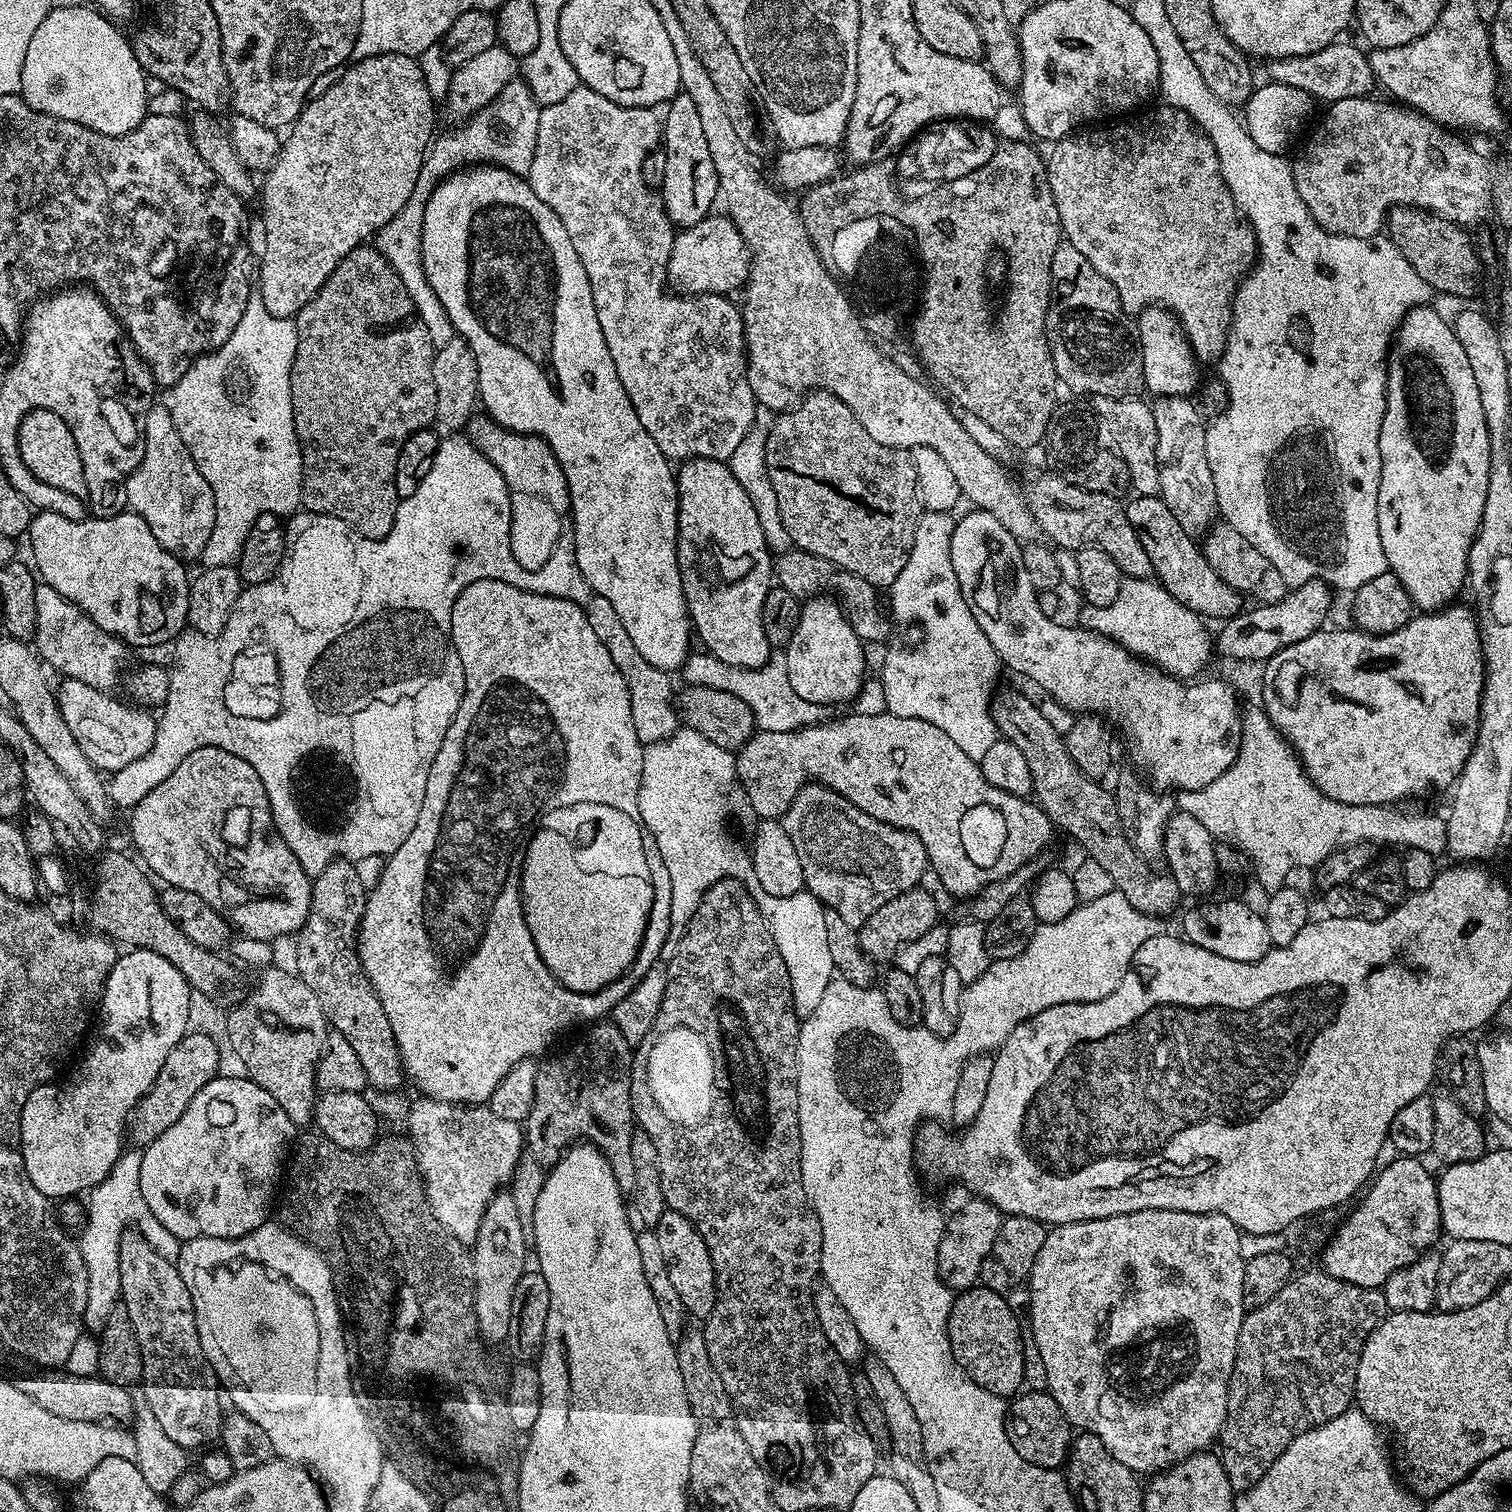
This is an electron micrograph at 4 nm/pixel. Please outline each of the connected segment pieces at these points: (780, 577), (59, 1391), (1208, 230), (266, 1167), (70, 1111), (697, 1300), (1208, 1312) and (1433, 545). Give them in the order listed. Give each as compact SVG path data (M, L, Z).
M793 547L775 557L774 580L777 585L790 594L794 594L801 602L821 594L831 594L844 609L844 617L850 622L854 634L858 634L861 642L868 640L884 640L888 636L888 624L880 613L878 589L866 582L866 578L858 578L858 574L847 572L836 564L831 564L826 558L818 558L818 554L810 554Z
M44 1370L39 1374L41 1376L28 1376L18 1384L36 1408L74 1422L128 1422L133 1419L133 1393L122 1386L114 1386L99 1374L71 1376L68 1370Z
M1171 106L1159 107L1149 107L1144 110L1149 110L1149 112L1141 111L1136 114L1141 114L1141 116L1133 115L1132 121L1124 118L1119 122L1105 123L1103 126L1088 126L1055 141L1051 145L1052 153L1047 153L1046 156L1050 190L1054 194L1054 202L1058 206L1058 218L1063 239L1072 244L1074 250L1080 251L1086 257L1086 262L1090 262L1090 266L1094 266L1094 270L1098 270L1098 274L1102 274L1102 278L1106 278L1106 282L1110 282L1110 286L1114 286L1114 290L1118 290L1125 312L1139 314L1144 309L1153 306L1167 308L1184 325L1184 332L1192 347L1192 355L1196 357L1197 361L1212 360L1212 362L1216 362L1224 355L1224 347L1228 341L1228 331L1232 325L1232 300L1240 288L1240 281L1248 275L1252 265L1258 259L1256 235L1252 232L1251 224L1241 216L1240 207L1234 202L1234 198L1222 178L1222 170L1218 166L1218 154L1207 136L1182 110Z
M217 1075L215 1080L206 1082L206 1086L194 1094L194 1102L186 1106L186 1114L182 1114L182 1118L162 1134L162 1138L142 1152L142 1198L146 1206L150 1206L150 1214L154 1214L154 1218L158 1218L158 1222L162 1222L162 1226L182 1242L203 1236L236 1240L269 1223L268 1211L272 1208L272 1199L278 1196L276 1179L282 1176L280 1163L284 1155L286 1160L290 1145L297 1139L297 1125L293 1124L286 1110L278 1106L275 1098L262 1090L262 1086L243 1075L224 1075Z
M133 947L125 952L128 952L125 956L124 953L117 955L116 965L112 967L110 974L106 978L104 991L100 993L98 1001L98 1020L100 1016L101 1028L97 1030L96 1041L89 1046L88 1053L84 1056L84 1061L76 1068L76 1073L69 1080L62 1081L63 1079L61 1079L59 1082L49 1082L38 1086L32 1091L30 1098L26 1098L26 1106L22 1106L19 1150L24 1155L26 1174L30 1174L30 1182L34 1182L34 1186L38 1186L40 1193L49 1198L57 1198L56 1196L60 1196L59 1198L79 1197L107 1178L114 1166L114 1162L118 1162L120 1153L125 1147L126 1121L136 1111L136 1103L150 1090L150 1086L154 1086L154 1078L158 1078L158 1070L162 1070L162 1062L166 1062L166 1057L170 1054L170 1050L174 1050L174 1046L178 1046L178 1042L189 1031L187 1015L190 1013L190 1000L194 990L186 982L186 978L178 970L178 966L166 962L166 958L162 958L162 954L154 954L154 950Z
M671 1210L664 1212L662 1218L658 1218L654 1231L660 1243L662 1255L666 1257L666 1271L670 1274L670 1283L678 1293L678 1298L682 1298L685 1313L689 1317L697 1316L697 1321L700 1322L707 1320L714 1310L716 1301L716 1275L710 1250L702 1234L698 1234L690 1218Z
M1138 1210L1130 1214L1114 1214L1110 1218L1098 1218L1097 1220L1083 1220L1082 1222L1070 1222L1069 1224L1057 1224L1048 1228L1046 1234L1046 1242L1042 1242L1042 1250L1038 1250L1038 1258L1034 1258L1034 1266L1032 1267L1032 1276L1028 1279L1028 1303L1026 1312L1032 1315L1032 1324L1030 1330L1034 1334L1034 1342L1038 1346L1038 1351L1042 1354L1042 1363L1046 1365L1046 1382L1047 1389L1054 1398L1054 1402L1058 1402L1058 1406L1062 1406L1062 1414L1066 1414L1068 1423L1073 1429L1080 1432L1089 1432L1094 1434L1102 1442L1102 1446L1106 1446L1106 1450L1110 1450L1110 1454L1114 1454L1114 1458L1118 1458L1118 1462L1122 1462L1122 1466L1126 1466L1131 1472L1137 1474L1160 1474L1169 1468L1173 1468L1175 1464L1182 1463L1187 1456L1193 1456L1195 1452L1202 1452L1211 1449L1213 1445L1220 1439L1220 1432L1224 1428L1226 1422L1226 1414L1228 1413L1228 1383L1232 1377L1234 1370L1234 1358L1238 1350L1238 1334L1242 1330L1242 1322L1246 1315L1244 1307L1244 1299L1242 1298L1242 1278L1244 1277L1244 1265L1246 1261L1240 1253L1240 1229L1234 1226L1234 1222L1230 1222L1230 1218L1226 1218L1221 1212L1179 1212L1178 1210Z
M1432 306L1410 309L1394 337L1387 359L1388 389L1386 390L1386 414L1382 414L1382 430L1378 438L1378 450L1382 454L1382 478L1378 482L1378 534L1382 538L1382 550L1390 571L1406 586L1413 605L1424 612L1434 612L1451 605L1452 600L1465 587L1468 579L1468 555L1470 546L1480 529L1482 510L1486 506L1486 486L1490 482L1490 434L1486 430L1486 418L1482 415L1482 402L1478 398L1478 386L1474 382L1474 370L1462 350L1462 342L1454 334L1451 323L1443 320Z

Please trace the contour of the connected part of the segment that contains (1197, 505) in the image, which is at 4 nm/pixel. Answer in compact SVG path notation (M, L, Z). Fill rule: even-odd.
M1161 396L1151 401L1154 414L1154 430L1158 430L1158 446L1156 447L1156 465L1160 479L1161 500L1170 506L1170 514L1178 518L1178 526L1186 530L1193 538L1200 538L1212 527L1218 516L1216 507L1216 491L1214 490L1214 474L1210 474L1210 462L1206 462L1206 420L1200 417L1198 409L1187 396Z

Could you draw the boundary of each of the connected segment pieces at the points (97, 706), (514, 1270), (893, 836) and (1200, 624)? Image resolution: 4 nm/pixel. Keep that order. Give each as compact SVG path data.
M67 678L59 682L60 690L58 686L55 693L57 706L61 708L66 725L73 731L82 753L101 773L111 774L122 770L130 762L141 760L154 746L158 720L148 713L151 711L141 710L131 703L123 704L115 700L115 695L86 686L86 682Z
M501 1191L488 1204L471 1254L476 1287L474 1304L480 1337L489 1345L503 1345L510 1334L514 1289L518 1286L518 1278L524 1276L526 1271L524 1263L527 1262L528 1256L530 1260L530 1240L526 1235L526 1229L522 1226L522 1218L518 1218L518 1206L511 1191Z
M805 784L790 802L782 827L798 852L804 888L857 930L878 906L886 906L890 898L917 887L923 881L924 868L926 872L929 867L926 850L914 833L878 822L824 784Z
M1124 578L1120 581L1118 598L1110 602L1108 608L1081 607L1079 623L1103 636L1117 640L1128 652L1143 658L1147 663L1154 664L1170 676L1180 678L1196 678L1200 671L1211 662L1214 657L1214 636L1208 633L1205 621L1194 610L1182 606L1178 598L1169 594L1155 579Z

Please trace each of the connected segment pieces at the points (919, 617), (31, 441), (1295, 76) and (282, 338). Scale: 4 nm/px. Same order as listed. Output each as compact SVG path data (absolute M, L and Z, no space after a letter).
M924 510L917 515L910 558L906 566L902 566L902 574L894 578L890 595L893 614L904 620L913 620L924 637L917 648L890 649L884 656L878 679L882 682L882 690L886 692L886 706L890 714L898 718L922 718L922 722L931 722L933 726L938 726L938 730L944 731L969 758L978 762L998 739L992 706L1002 661L990 644L990 638L986 638L982 632L982 626L974 622L974 614L970 614L970 606L958 586L958 574L954 574L954 562L950 560L954 529L956 520L949 513Z
M32 406L26 412L22 412L14 434L14 444L22 464L22 474L14 476L15 482L14 478L10 478L12 484L18 484L24 488L26 486L24 478L28 476L32 488L56 490L68 498L70 498L70 492L84 494L84 478L82 478L76 446L68 430L64 428L60 416L50 406Z
M1327 44L1322 50L1305 56L1294 58L1282 58L1281 60L1263 61L1263 79L1270 84L1282 86L1294 86L1298 90L1306 90L1313 101L1331 102L1350 98L1351 96L1368 96L1371 88L1377 87L1376 75L1370 70L1370 62L1367 55L1359 52L1352 44Z
M259 294L249 295L246 310L242 310L242 318L238 326L234 326L230 338L226 338L215 352L192 361L186 374L182 374L182 378L163 393L162 403L166 410L170 410L174 430L178 430L186 450L190 450L190 458L194 458L202 478L206 478L214 494L214 530L199 557L204 568L235 565L246 542L246 534L250 534L258 517L271 514L283 518L287 512L301 507L304 455L296 437L290 390L297 346L295 319L270 314Z

